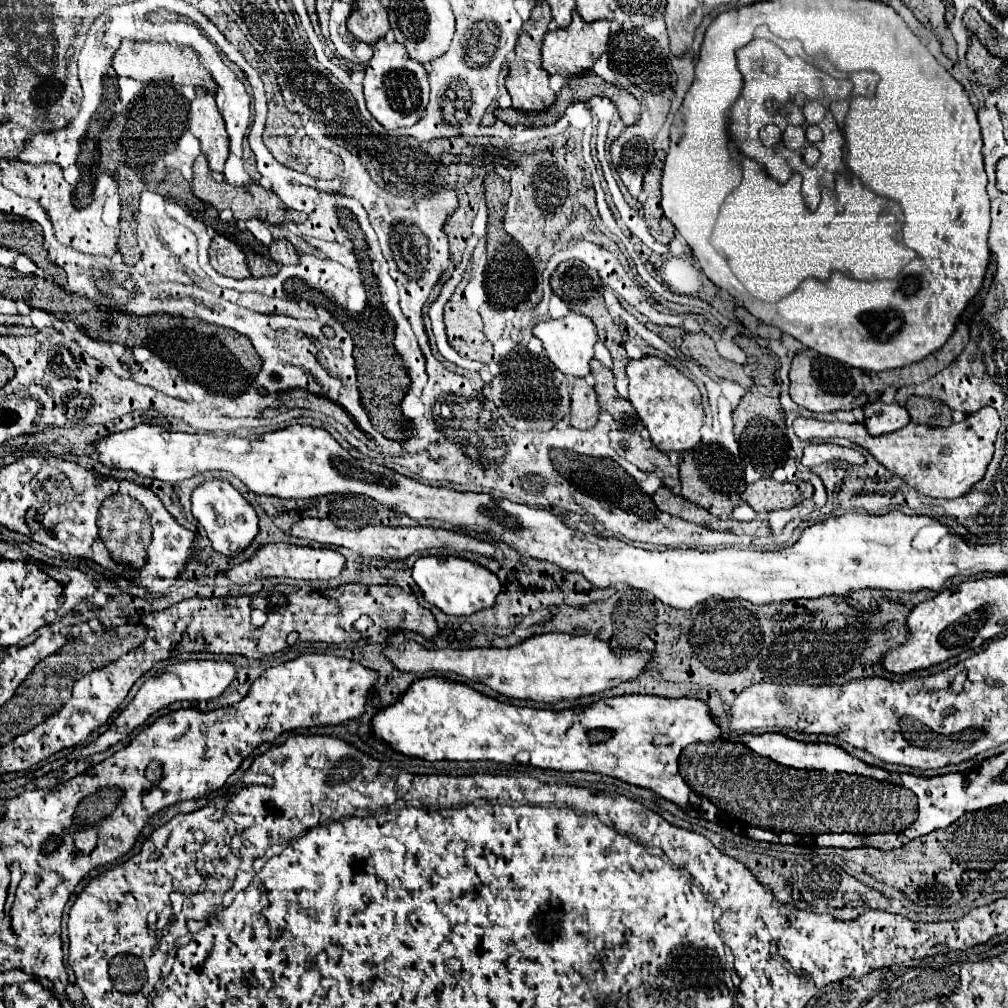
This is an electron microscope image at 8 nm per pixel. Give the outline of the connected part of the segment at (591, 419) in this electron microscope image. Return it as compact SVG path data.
M576 378L572 384L572 406L570 406L570 426L588 430L598 422L598 400L592 386L584 378Z

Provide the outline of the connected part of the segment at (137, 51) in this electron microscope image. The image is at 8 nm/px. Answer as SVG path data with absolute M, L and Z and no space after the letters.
M124 40L114 54L114 70L118 76L136 78L140 82L152 82L152 80L168 80L174 84L192 84L202 86L208 92L214 94L216 84L212 82L210 72L200 64L196 50L190 46L172 46L168 42L134 42Z

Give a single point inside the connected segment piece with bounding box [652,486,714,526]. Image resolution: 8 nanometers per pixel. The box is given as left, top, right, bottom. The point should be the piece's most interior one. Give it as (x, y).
(665, 500)

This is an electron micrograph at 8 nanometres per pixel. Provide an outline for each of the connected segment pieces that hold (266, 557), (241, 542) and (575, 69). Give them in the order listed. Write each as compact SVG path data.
M266 544L260 546L254 556L232 570L224 572L224 576L230 582L252 582L262 576L290 576L290 578L302 578L302 580L330 580L340 574L344 568L344 556L330 548L310 548L310 546L292 546L292 544Z
M206 480L192 492L192 516L198 520L198 524L206 530L208 540L212 542L212 548L220 554L232 556L230 542L234 542L240 550L244 550L254 536L258 534L258 516L254 508L244 500L244 496L226 480Z
M574 12L568 28L558 28L558 30L552 30L546 34L544 44L542 44L542 66L548 70L548 74L560 74L560 76L572 76L572 74L590 70L594 60L602 52L606 52L608 38L610 38L610 22L608 20L586 22L578 16L578 12Z

